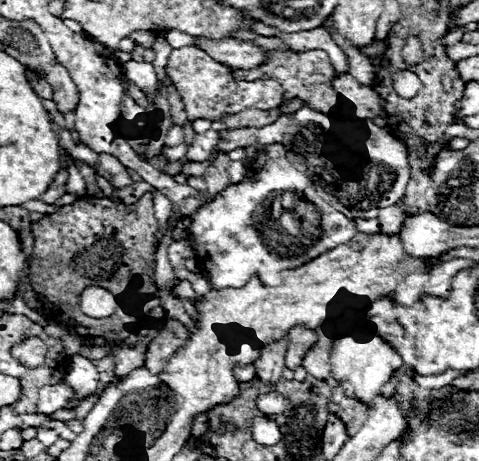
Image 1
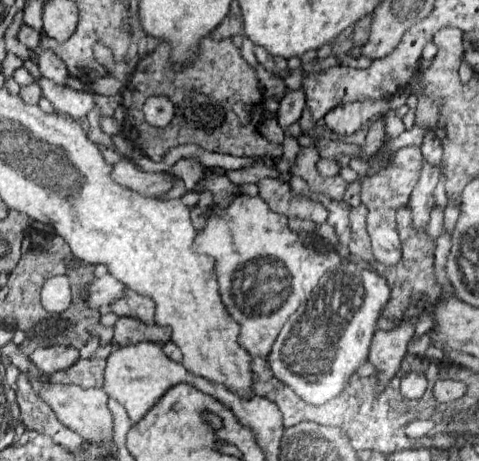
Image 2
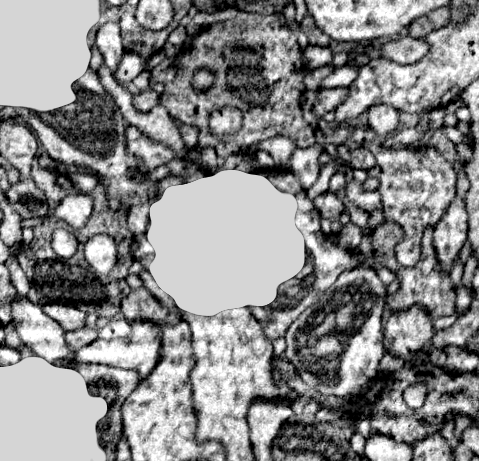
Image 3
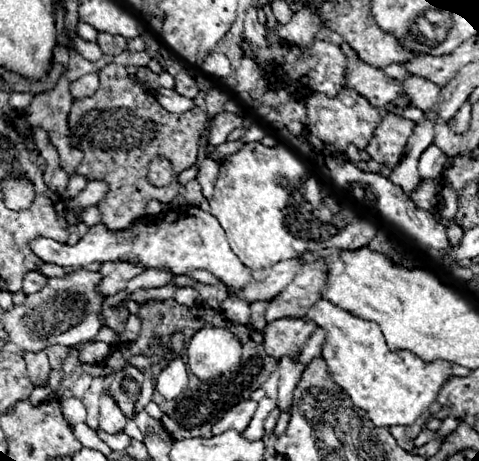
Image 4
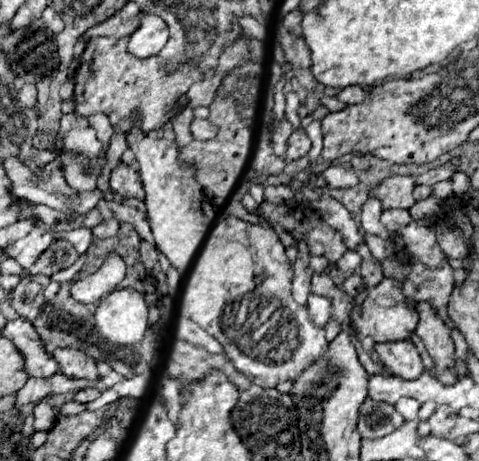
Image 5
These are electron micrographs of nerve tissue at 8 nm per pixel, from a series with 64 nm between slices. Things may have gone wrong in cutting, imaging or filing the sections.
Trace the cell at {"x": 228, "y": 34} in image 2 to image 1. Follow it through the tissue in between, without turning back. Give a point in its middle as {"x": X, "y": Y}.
{"x": 19, "y": 218}

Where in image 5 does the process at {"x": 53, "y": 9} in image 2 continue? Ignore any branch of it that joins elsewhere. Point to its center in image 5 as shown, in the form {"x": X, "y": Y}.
{"x": 147, "y": 41}

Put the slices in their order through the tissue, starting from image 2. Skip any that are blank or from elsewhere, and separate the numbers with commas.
2, 1, 3, 4, 5

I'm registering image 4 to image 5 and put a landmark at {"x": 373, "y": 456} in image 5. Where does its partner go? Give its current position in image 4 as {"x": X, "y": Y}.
{"x": 453, "y": 213}

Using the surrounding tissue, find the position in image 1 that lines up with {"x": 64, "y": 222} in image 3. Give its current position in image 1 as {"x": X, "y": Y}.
{"x": 240, "y": 438}

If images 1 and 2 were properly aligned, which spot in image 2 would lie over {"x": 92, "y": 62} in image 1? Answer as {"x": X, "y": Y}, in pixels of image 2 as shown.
{"x": 396, "y": 73}

